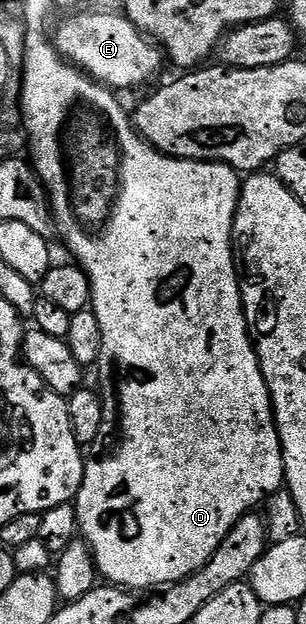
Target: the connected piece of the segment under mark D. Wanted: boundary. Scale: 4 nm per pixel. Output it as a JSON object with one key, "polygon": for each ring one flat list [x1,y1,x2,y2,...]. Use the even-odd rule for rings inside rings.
{"polygon":[[31,33,26,36,23,42,23,58,21,66,23,66,23,84,19,87,19,103,23,106,23,124,22,130,25,132,26,142,31,147,30,162,33,164,35,173,39,180,43,182,43,190,47,193,47,201,51,209,51,218,55,220,55,229,58,238,63,238,65,246,71,250,71,255,77,266,87,275,87,281,91,286,90,310,94,311,99,328,101,329,101,349,99,350,99,362,97,370,99,370,99,383,101,394,103,397,103,431,97,433,95,442,90,444,89,454,86,456,83,465,83,480,81,481,81,489,75,494,73,506,77,517,79,518,79,530,82,538,90,547,93,557,95,558,95,570,100,576,103,575,108,584,130,589,136,593,147,593,152,589,162,589,172,583,179,583,183,579,188,579,197,569,201,569,209,561,209,557,213,557,213,553,217,553,217,545,221,545,221,541,225,541,225,537,229,533,229,529,233,529,233,525,237,525,237,521,245,514,254,512,258,505,266,504,267,500,284,486,283,481,283,450,281,449,281,441,279,434,275,428,275,414,271,408,271,394,265,385,265,377,261,373,261,365,259,358,255,352,255,344,251,341,251,332,247,329,247,318,243,312,243,298,241,297,241,289,239,288,239,273,237,270,237,256,231,245,231,234,233,233,233,221,235,220,235,210,239,204,239,193,241,190,241,175,235,168,225,165,224,163,206,163,200,159,174,159,172,155,165,155,158,151,157,148,151,146,142,135,135,129,132,116,129,111,119,104,120,96,116,94,112,88,105,87,90,75,80,71,74,63,67,62,50,38,47,39,43,33]]}

